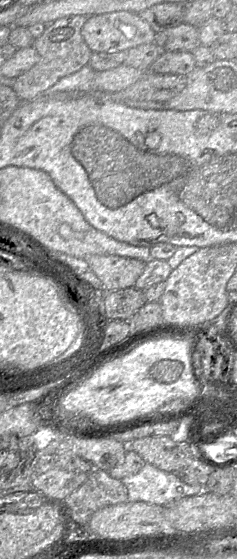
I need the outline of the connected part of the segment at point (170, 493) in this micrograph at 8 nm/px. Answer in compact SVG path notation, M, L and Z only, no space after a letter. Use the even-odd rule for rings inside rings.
M150 463L134 475L121 479L128 493L128 502L145 502L160 506L181 500L184 497L200 494L203 485L188 485L175 473L158 469Z

